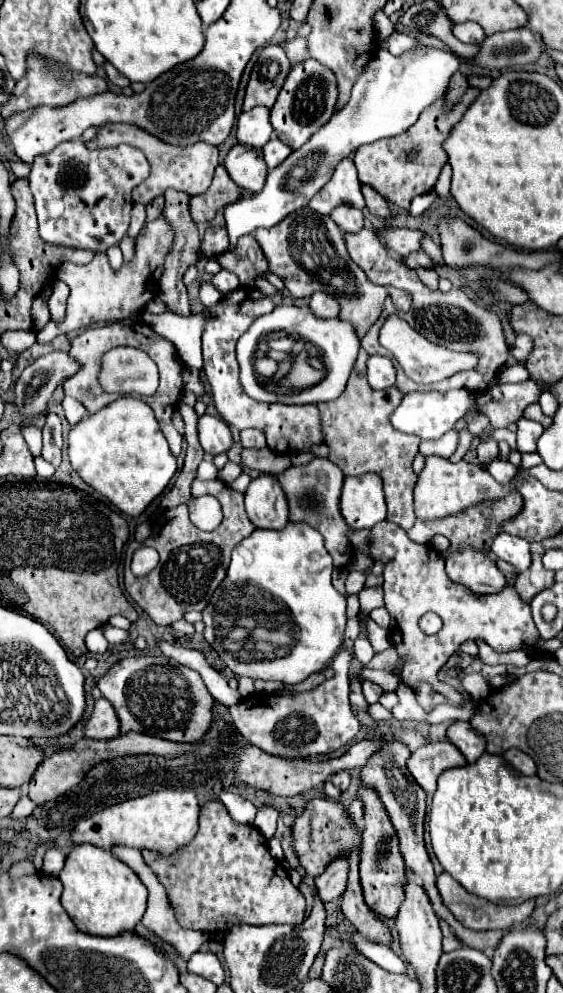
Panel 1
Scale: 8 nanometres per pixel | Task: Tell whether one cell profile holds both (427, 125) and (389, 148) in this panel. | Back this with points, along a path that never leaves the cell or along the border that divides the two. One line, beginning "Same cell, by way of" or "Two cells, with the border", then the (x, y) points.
Same cell, by way of (411, 144)

